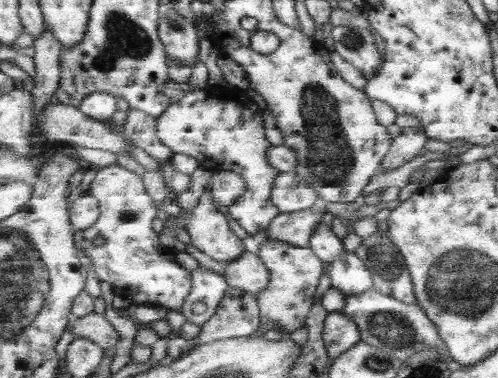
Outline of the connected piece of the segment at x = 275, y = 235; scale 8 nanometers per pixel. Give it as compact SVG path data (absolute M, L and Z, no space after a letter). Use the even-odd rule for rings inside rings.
M319 198L318 201L307 210L299 212L280 212L268 227L268 238L282 240L293 246L307 248L313 236L315 227L331 216L328 203Z

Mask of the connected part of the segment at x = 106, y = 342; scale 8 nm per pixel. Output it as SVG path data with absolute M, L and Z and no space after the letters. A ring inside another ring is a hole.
M95 312L71 322L69 331L76 337L83 337L98 343L104 350L110 352L115 352L115 346L119 344L119 334L113 328L113 324L104 315L95 314Z

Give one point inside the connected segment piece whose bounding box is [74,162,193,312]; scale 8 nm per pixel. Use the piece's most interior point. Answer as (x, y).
(127, 253)

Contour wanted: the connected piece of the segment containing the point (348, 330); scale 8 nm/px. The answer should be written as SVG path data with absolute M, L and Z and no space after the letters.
M339 311L327 316L323 337L328 357L333 361L356 346L362 338L356 322Z

